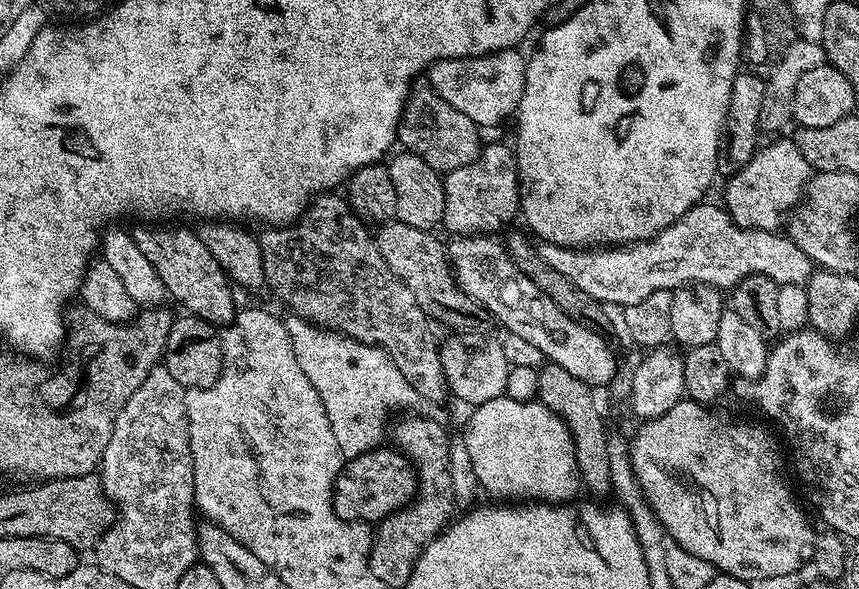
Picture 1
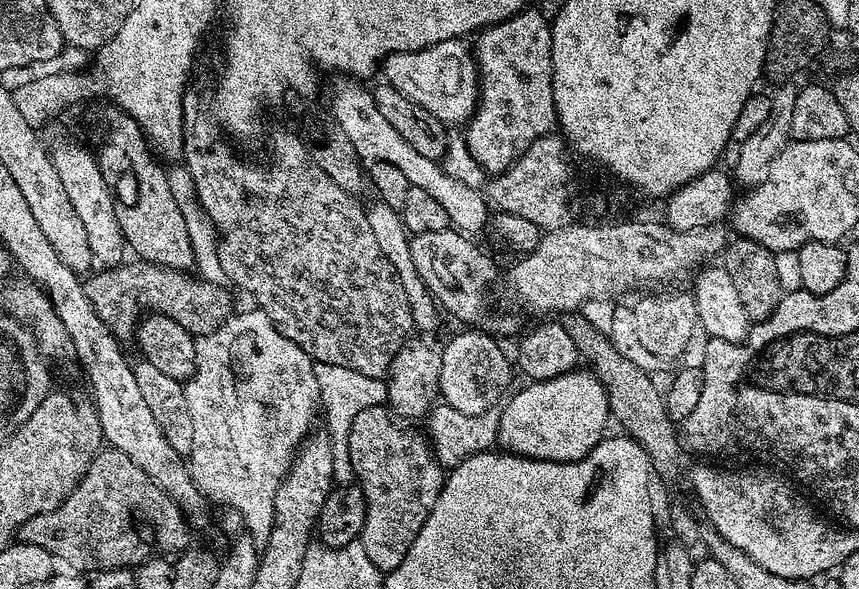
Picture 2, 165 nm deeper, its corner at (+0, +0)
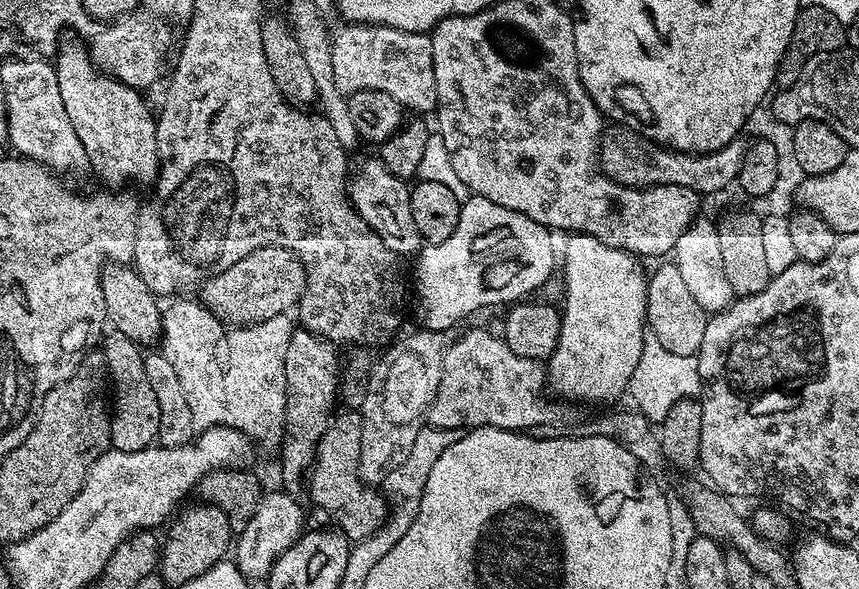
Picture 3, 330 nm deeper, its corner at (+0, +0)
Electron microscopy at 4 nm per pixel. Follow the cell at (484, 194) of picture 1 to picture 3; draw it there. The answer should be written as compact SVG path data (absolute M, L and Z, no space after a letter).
M619 126L605 127L600 134L600 147L598 149L598 167L604 175L613 180L615 184L625 184L627 188L657 188L657 186L686 186L690 190L701 194L707 192L720 192L727 184L737 183L742 158L746 154L748 144L743 139L737 138L730 141L726 146L722 146L713 152L702 152L699 154L689 154L687 152L673 152L670 148L657 147L655 150L651 143L645 142L635 132L629 128Z

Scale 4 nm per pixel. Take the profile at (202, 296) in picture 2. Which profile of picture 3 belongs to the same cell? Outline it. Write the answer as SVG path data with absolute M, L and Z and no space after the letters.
M266 246L246 254L244 260L234 262L234 266L222 274L204 281L198 289L198 300L225 325L261 324L275 316L291 313L291 308L293 311L304 296L307 284L302 262L290 249Z

